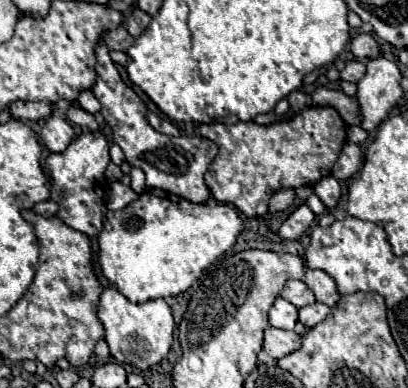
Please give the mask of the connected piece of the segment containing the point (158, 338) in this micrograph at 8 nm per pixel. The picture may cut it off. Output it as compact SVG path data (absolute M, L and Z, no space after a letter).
M107 287L101 293L99 319L105 327L105 341L109 345L109 351L117 363L127 363L145 371L157 365L173 345L175 321L169 305L163 299L133 305L115 287Z

